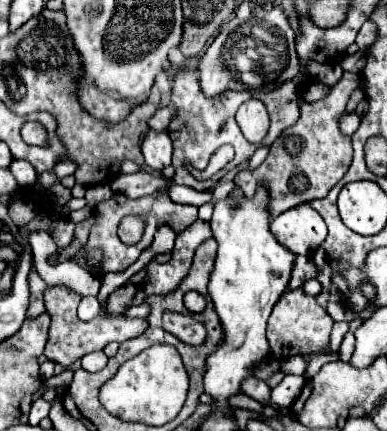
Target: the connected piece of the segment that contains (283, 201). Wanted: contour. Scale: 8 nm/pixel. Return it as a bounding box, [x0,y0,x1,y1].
[235,72,357,218]

